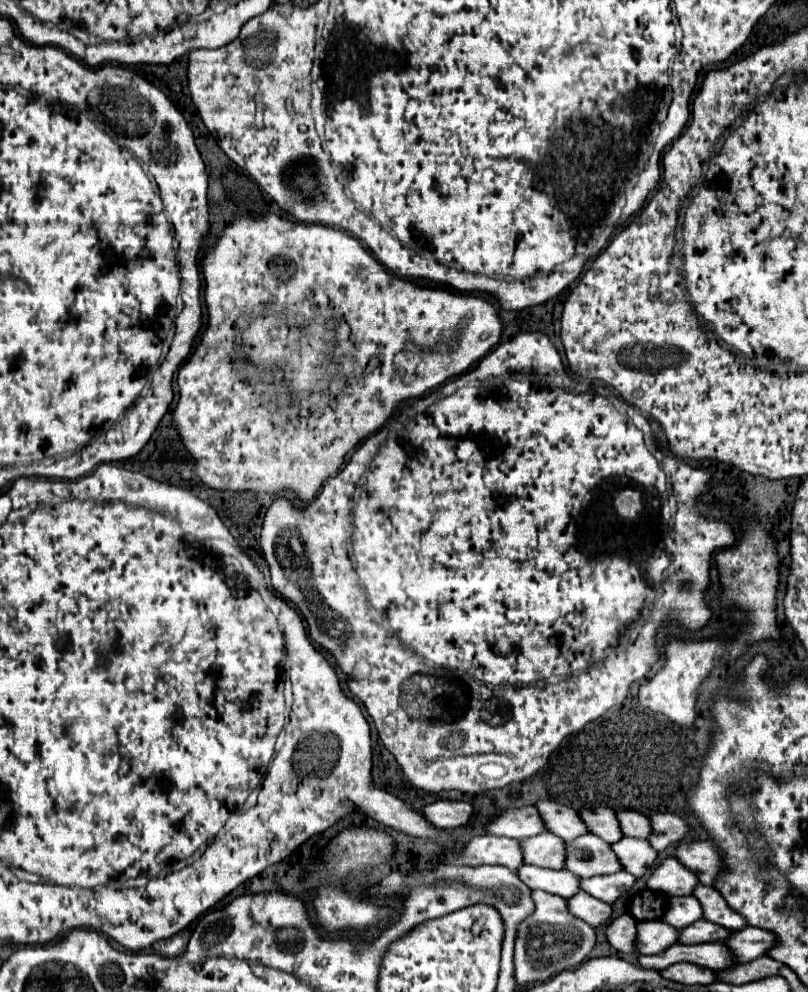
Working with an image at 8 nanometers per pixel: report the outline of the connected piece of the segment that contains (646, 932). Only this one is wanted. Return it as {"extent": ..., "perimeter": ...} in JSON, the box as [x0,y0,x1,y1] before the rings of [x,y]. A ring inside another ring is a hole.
{"extent":[638,921,680,955],"perimeter":[[[644,921],[638,925],[638,951],[642,955],[658,955],[678,943],[680,929],[668,927],[664,921]]]}

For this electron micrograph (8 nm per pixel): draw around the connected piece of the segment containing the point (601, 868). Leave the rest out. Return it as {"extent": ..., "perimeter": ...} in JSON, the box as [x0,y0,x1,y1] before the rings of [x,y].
{"extent":[566,833,624,879],"perimeter":[[[590,833],[568,843],[566,869],[586,879],[624,871],[624,865],[616,859],[610,843],[604,843],[604,839]]]}

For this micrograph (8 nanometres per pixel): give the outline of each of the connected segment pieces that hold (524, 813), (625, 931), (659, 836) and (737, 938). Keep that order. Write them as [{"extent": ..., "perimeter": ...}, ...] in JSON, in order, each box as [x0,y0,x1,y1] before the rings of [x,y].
[{"extent":[488,805,544,839],"perimeter":[[[534,805],[522,809],[508,809],[496,817],[488,827],[492,835],[504,835],[512,839],[530,839],[532,835],[544,833],[544,823],[540,823],[540,813]]]},{"extent":[606,913,640,955],"perimeter":[[[628,913],[614,917],[610,921],[610,925],[606,927],[608,943],[622,953],[640,955],[640,953],[636,953],[636,925],[638,925],[638,921],[632,919],[632,915],[628,915]]]},{"extent":[648,813,692,851],"perimeter":[[[654,813],[652,817],[654,833],[648,837],[656,851],[664,851],[668,845],[678,845],[692,833],[692,827],[674,813]]]},{"extent":[724,927,776,963],"perimeter":[[[746,927],[730,935],[724,943],[734,951],[738,963],[746,963],[766,955],[768,947],[776,943],[776,937],[770,935],[770,931],[764,931],[758,927]]]}]

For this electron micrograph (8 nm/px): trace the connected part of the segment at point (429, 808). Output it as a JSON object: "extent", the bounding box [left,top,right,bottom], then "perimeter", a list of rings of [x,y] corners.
{"extent":[424,801,474,829],"perimeter":[[[436,801],[424,807],[424,817],[440,829],[456,829],[474,817],[474,807],[466,801]]]}

